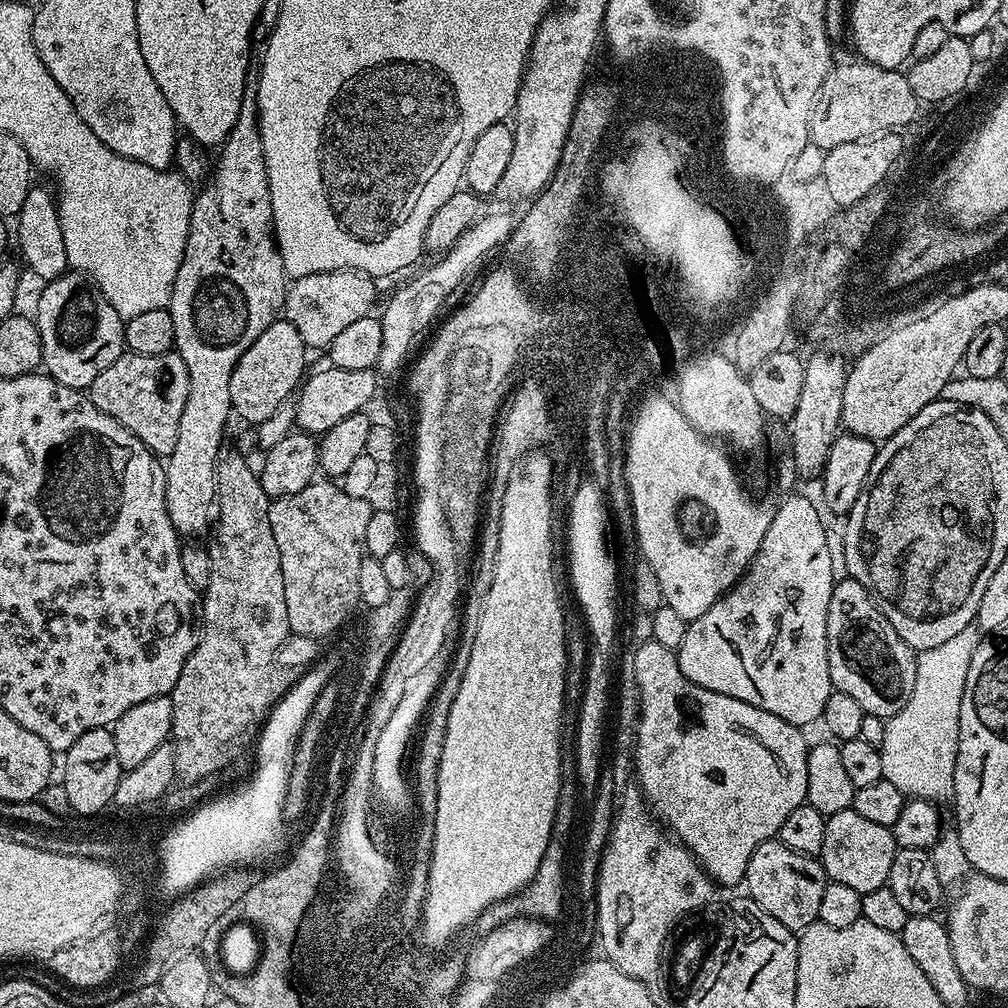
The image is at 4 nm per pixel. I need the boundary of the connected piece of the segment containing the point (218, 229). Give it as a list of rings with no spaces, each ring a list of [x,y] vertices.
[[[250,56],[238,122],[234,122],[234,130],[230,130],[219,152],[212,181],[201,192],[199,189],[192,201],[186,246],[178,274],[172,277],[172,297],[167,307],[168,313],[174,318],[174,350],[182,362],[186,362],[190,378],[186,410],[182,410],[182,422],[178,422],[178,442],[174,442],[174,450],[167,456],[164,470],[166,510],[177,533],[184,538],[200,538],[196,536],[202,535],[207,528],[209,531],[214,520],[214,505],[217,503],[216,461],[220,459],[220,449],[226,444],[224,427],[228,424],[228,416],[233,415],[230,374],[238,358],[250,350],[250,342],[254,342],[254,338],[258,338],[266,326],[275,322],[284,307],[286,277],[272,227],[270,182],[266,174],[266,158],[260,133],[256,60]]]

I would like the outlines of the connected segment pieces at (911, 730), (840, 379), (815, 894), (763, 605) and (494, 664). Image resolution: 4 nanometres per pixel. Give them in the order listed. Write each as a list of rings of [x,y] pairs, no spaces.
[[[969,626],[966,630],[958,630],[954,638],[949,638],[940,645],[928,648],[916,658],[916,677],[914,678],[914,694],[910,694],[910,702],[898,710],[898,714],[887,717],[884,726],[884,740],[879,744],[882,758],[882,774],[884,779],[894,782],[905,797],[919,798],[941,802],[948,800],[952,794],[952,779],[958,754],[958,722],[962,694],[966,690],[966,674],[970,674],[970,661],[974,658],[974,650],[978,650],[982,639],[979,628]]]
[[[816,350],[812,354],[812,357],[807,357],[804,366],[804,385],[802,386],[802,394],[798,397],[798,406],[787,421],[786,427],[788,427],[789,434],[792,435],[792,459],[790,460],[795,467],[795,471],[800,476],[819,477],[823,473],[824,463],[830,454],[830,446],[834,446],[837,436],[841,435],[842,432],[842,425],[840,423],[842,390],[846,386],[848,368],[845,361],[831,351]]]
[[[773,838],[762,842],[762,846],[754,850],[748,863],[746,892],[754,902],[758,902],[758,906],[762,906],[762,910],[766,910],[766,914],[778,918],[782,926],[803,930],[817,923],[822,890],[826,890],[829,882],[824,865],[817,857],[798,854],[780,839]]]
[[[788,496],[779,505],[775,505],[770,522],[770,530],[766,530],[766,538],[762,538],[762,546],[756,556],[748,563],[744,575],[702,614],[702,618],[691,621],[686,630],[686,638],[682,638],[678,649],[680,669],[691,684],[702,686],[706,690],[714,690],[718,694],[726,694],[730,698],[738,698],[750,706],[758,706],[758,710],[766,710],[778,718],[797,726],[812,724],[821,719],[826,706],[826,698],[833,692],[830,666],[828,665],[828,635],[826,634],[826,614],[830,610],[830,594],[834,583],[832,576],[832,548],[828,545],[828,532],[824,529],[824,520],[820,517],[821,509],[808,496]]]
[[[532,454],[523,461],[524,476],[519,474],[513,475],[509,484],[506,486],[505,497],[501,502],[501,522],[500,522],[500,541],[495,556],[498,558],[497,563],[497,580],[493,592],[489,595],[488,608],[482,610],[481,630],[478,638],[478,647],[472,651],[471,663],[466,666],[466,678],[464,685],[458,686],[458,698],[454,698],[454,706],[450,710],[450,722],[446,722],[446,746],[442,746],[442,762],[438,766],[438,810],[436,811],[436,829],[434,830],[434,842],[432,843],[432,858],[427,865],[428,886],[432,892],[432,900],[428,900],[426,906],[426,926],[428,932],[433,932],[435,936],[448,936],[456,924],[464,924],[471,916],[476,916],[480,912],[480,904],[488,904],[488,900],[496,900],[496,896],[501,896],[504,892],[512,892],[512,888],[520,891],[528,886],[532,879],[532,868],[537,868],[536,861],[547,848],[544,843],[544,835],[549,832],[550,821],[555,816],[555,804],[558,802],[559,782],[562,775],[560,769],[560,719],[564,716],[564,671],[568,668],[568,648],[564,645],[564,632],[566,633],[566,612],[560,609],[560,592],[556,589],[556,576],[552,573],[552,504],[554,505],[554,483],[553,483],[553,464],[547,455],[536,456]]]

